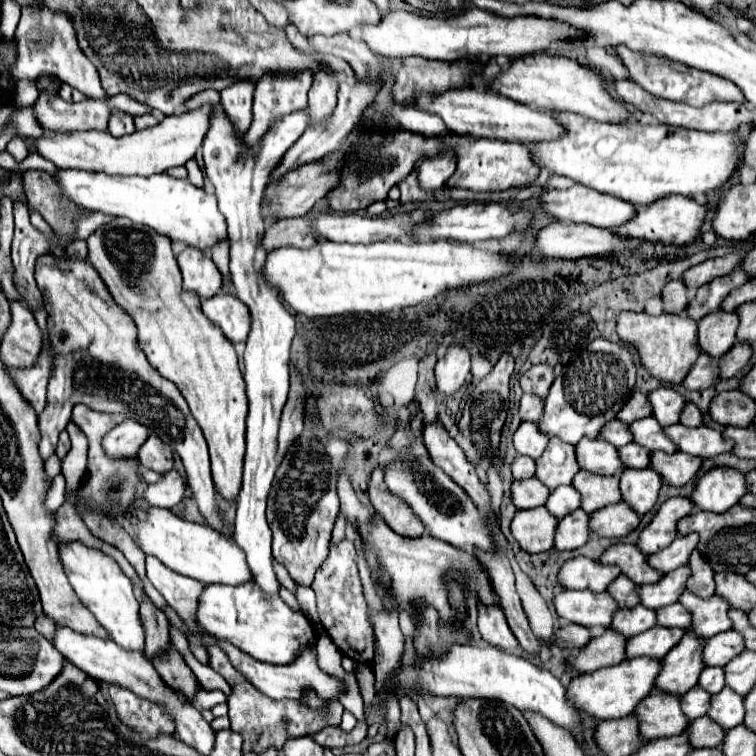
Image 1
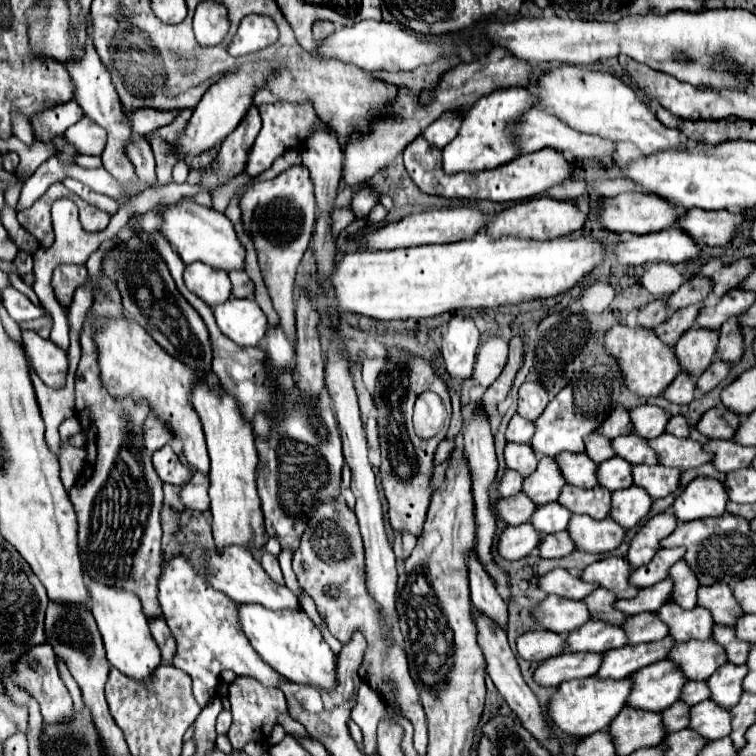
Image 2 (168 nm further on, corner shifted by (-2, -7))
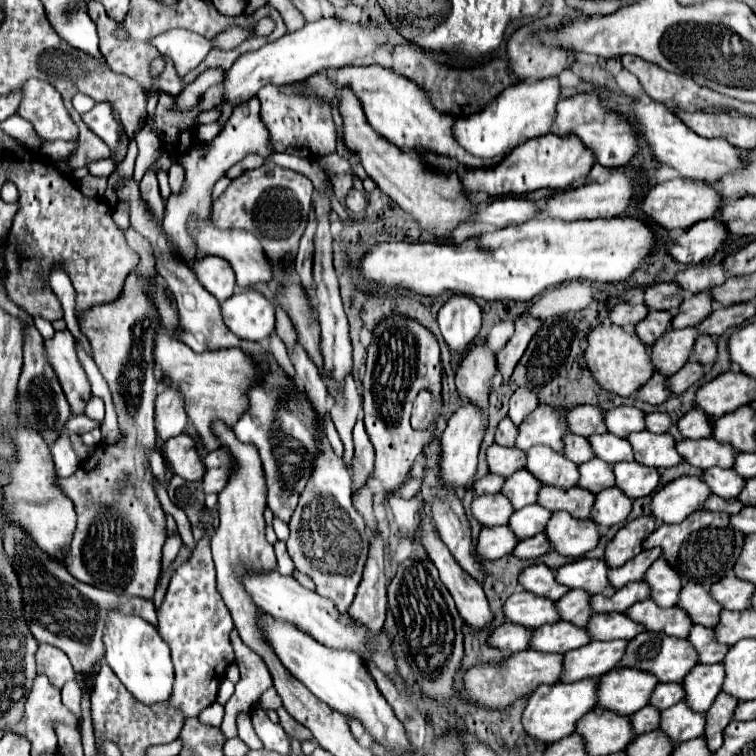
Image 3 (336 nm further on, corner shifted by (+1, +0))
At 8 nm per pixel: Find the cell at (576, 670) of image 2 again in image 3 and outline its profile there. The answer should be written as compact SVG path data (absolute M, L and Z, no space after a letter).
M538 650L518 652L518 654L512 654L502 666L478 664L472 670L468 670L464 674L464 690L460 692L460 696L480 702L488 708L506 708L516 698L532 694L542 684L556 684L560 680L562 668L564 668L562 654L548 654L548 652L538 652Z

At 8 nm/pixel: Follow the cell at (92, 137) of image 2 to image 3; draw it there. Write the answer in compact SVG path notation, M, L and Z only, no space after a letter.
M108 102L96 104L90 112L82 114L82 120L98 138L102 138L110 146L110 150L114 150L114 144L118 144L120 124Z

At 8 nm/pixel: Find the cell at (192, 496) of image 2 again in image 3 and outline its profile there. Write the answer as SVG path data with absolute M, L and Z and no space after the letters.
M218 448L202 458L204 478L200 480L204 494L216 494L226 486L226 476L230 474L230 456L226 448Z

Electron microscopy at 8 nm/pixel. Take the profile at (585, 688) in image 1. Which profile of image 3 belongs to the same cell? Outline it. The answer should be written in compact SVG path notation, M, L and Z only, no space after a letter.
M586 678L578 682L556 682L550 686L540 686L526 702L526 710L522 714L524 730L540 740L540 742L558 742L570 736L576 730L578 720L582 720L588 712L592 712L598 704L598 678Z

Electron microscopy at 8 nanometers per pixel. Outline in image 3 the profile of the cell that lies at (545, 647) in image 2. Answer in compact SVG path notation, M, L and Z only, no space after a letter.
M506 622L506 624L502 624L500 628L496 628L490 634L488 644L500 648L502 652L516 654L516 652L528 650L530 648L530 640L532 640L532 630L530 628L524 628L522 624Z

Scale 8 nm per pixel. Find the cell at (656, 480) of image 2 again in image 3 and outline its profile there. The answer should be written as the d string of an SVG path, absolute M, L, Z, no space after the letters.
M618 462L614 464L614 474L616 486L622 488L632 500L652 494L660 482L658 468L650 468L638 462Z

